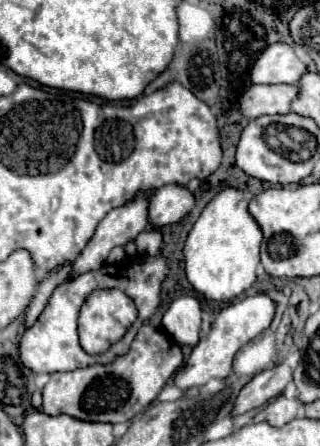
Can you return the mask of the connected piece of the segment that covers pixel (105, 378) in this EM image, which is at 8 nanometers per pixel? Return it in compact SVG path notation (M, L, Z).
M143 325L127 355L117 357L111 365L91 365L69 373L53 373L49 383L43 387L43 411L47 415L65 413L83 421L127 421L155 401L161 387L181 367L181 363L181 347L159 329Z

